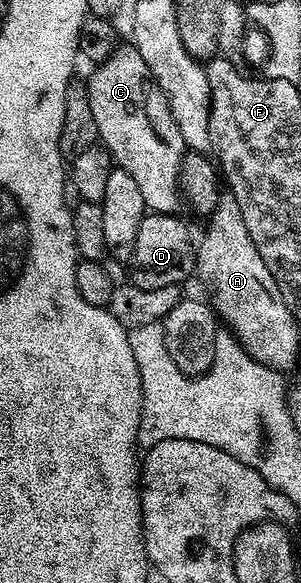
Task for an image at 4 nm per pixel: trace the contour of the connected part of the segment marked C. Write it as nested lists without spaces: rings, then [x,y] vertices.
[[[131,45],[117,46],[116,52],[93,71],[96,72],[86,79],[86,86],[99,142],[112,155],[113,164],[119,170],[130,173],[130,178],[137,183],[142,201],[149,212],[176,215],[179,207],[182,207],[180,166],[186,150],[184,138],[182,133],[178,133],[176,126],[170,125],[170,105],[162,101],[160,92],[156,90],[150,69],[146,69],[146,61],[142,61],[142,53],[138,53],[138,49]]]

